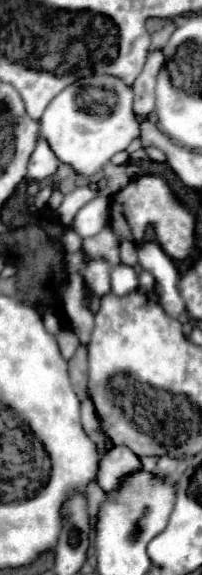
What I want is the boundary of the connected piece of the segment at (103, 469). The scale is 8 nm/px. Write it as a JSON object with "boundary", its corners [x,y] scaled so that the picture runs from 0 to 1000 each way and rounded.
{"boundary":[[[559,776],[490,803],[480,838],[520,856],[550,856],[599,845],[609,828],[658,824],[668,817],[708,817],[698,800],[629,776]]]}

